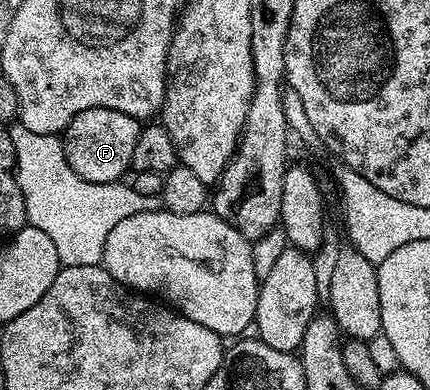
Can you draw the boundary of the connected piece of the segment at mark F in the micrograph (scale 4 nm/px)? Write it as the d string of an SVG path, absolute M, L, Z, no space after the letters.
M84 109L72 117L60 138L64 145L64 153L68 157L68 165L76 169L80 177L89 183L117 183L123 178L125 171L131 170L132 153L136 149L136 137L140 137L143 124L139 120L128 117L128 113L120 113L116 109Z

